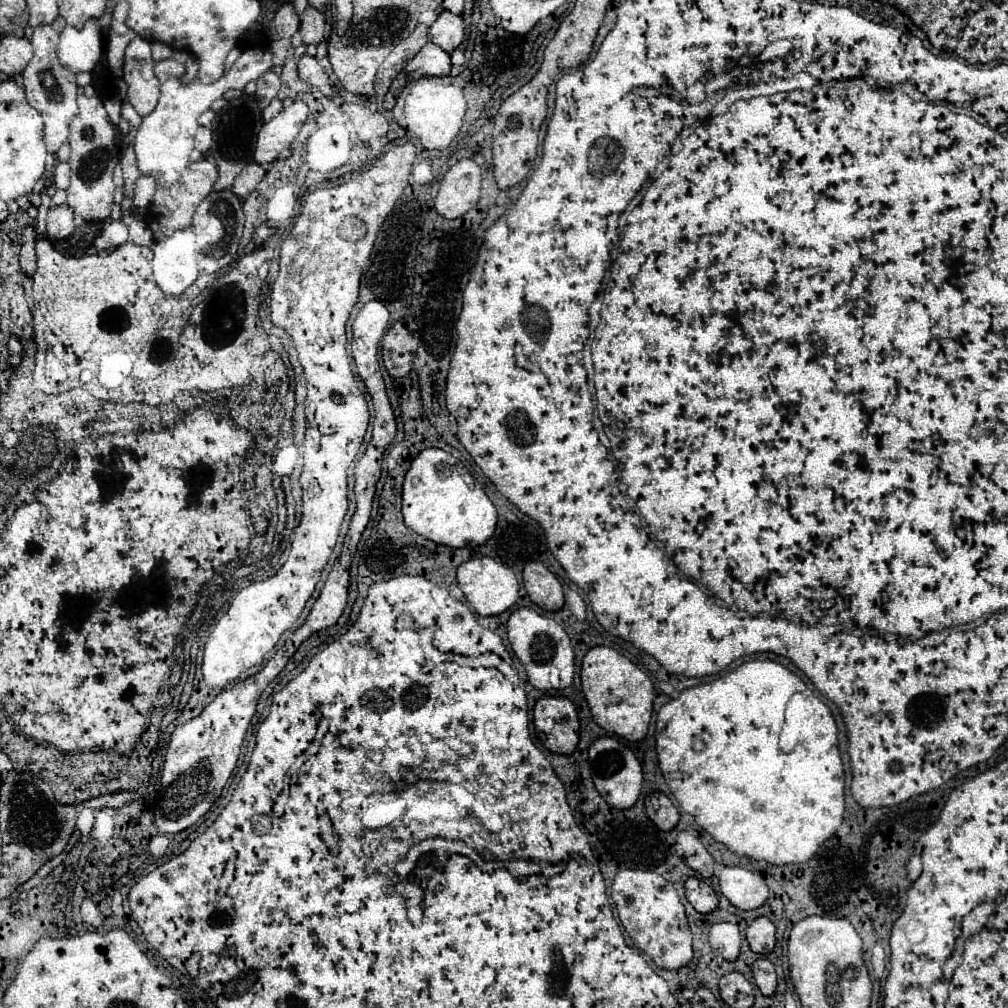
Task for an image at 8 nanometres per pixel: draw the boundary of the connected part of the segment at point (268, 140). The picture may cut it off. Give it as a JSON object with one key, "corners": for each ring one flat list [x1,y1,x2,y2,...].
{"corners":[[295,101,291,107,283,109,277,117,267,121,257,137,255,161,261,165,273,163,281,155,281,151,293,143,307,117,309,117,307,105]]}

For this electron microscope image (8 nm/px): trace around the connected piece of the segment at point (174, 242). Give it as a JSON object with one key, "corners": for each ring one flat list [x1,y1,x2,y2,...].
{"corners":[[191,227,175,231,153,247,153,275,167,295,181,295,199,277,195,259,195,233]]}

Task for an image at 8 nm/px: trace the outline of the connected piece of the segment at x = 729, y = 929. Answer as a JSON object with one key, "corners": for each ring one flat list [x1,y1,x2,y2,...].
{"corners":[[715,923,709,933,709,945,713,953,721,959,735,961,739,957,739,945,741,945,741,935,735,923]]}

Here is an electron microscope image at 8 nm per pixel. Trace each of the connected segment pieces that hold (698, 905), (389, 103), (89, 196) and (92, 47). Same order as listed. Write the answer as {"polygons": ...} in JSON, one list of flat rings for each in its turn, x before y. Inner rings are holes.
{"polygons":[[[689,877,685,881,685,895,697,913,711,913,719,905,715,891,703,879,697,877]],[[427,43,409,63,407,67,397,75,393,87,389,89,389,93,383,99,383,107,385,109,393,109,395,107,395,99,401,93,401,89,417,79,417,77,425,77,425,75,449,75,451,71,451,59,449,53,445,53,441,47]],[[79,95,79,113,73,117,69,125,69,145,71,145,71,185,67,189,67,205,75,211,75,215,89,221,107,221,113,205,113,169,119,163,119,151,115,147,115,129,107,119,103,101,99,97],[85,127,93,129,93,139,83,139,81,131]],[[87,21,81,31,67,25,59,35,57,59,73,73,93,71,101,59,101,35,97,21]]]}

